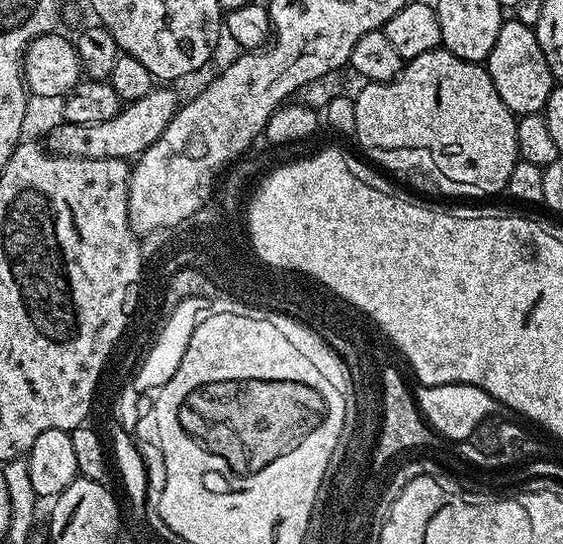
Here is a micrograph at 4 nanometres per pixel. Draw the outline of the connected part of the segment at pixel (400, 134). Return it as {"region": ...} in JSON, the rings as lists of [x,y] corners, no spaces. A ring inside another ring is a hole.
{"region":[[[435,48],[426,54],[418,54],[418,58],[407,61],[401,67],[400,73],[392,80],[377,80],[368,82],[363,85],[365,88],[354,96],[354,135],[356,140],[364,148],[375,150],[385,148],[386,150],[398,150],[399,148],[428,148],[431,152],[452,156],[451,174],[454,178],[458,178],[458,182],[470,182],[478,185],[479,191],[483,192],[500,192],[508,188],[508,183],[513,174],[518,171],[518,138],[516,137],[516,121],[517,117],[506,106],[506,102],[502,102],[502,98],[498,98],[498,90],[494,90],[494,82],[490,78],[487,67],[484,64],[475,64],[469,60],[458,58],[454,54],[450,54],[443,48]]]}

